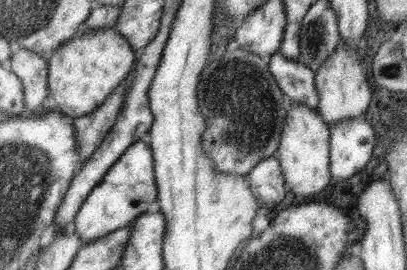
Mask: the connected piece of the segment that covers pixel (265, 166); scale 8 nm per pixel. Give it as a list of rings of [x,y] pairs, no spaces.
[[[275,156],[260,159],[248,176],[252,194],[264,211],[285,198],[288,187],[280,161]]]

